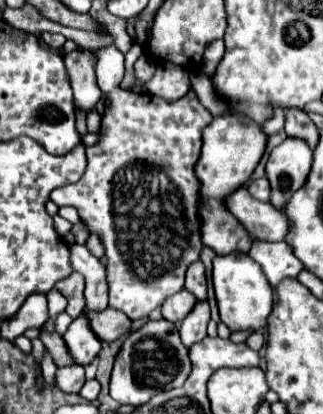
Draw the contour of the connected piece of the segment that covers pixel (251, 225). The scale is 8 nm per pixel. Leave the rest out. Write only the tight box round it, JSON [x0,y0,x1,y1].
[224,186,288,242]

